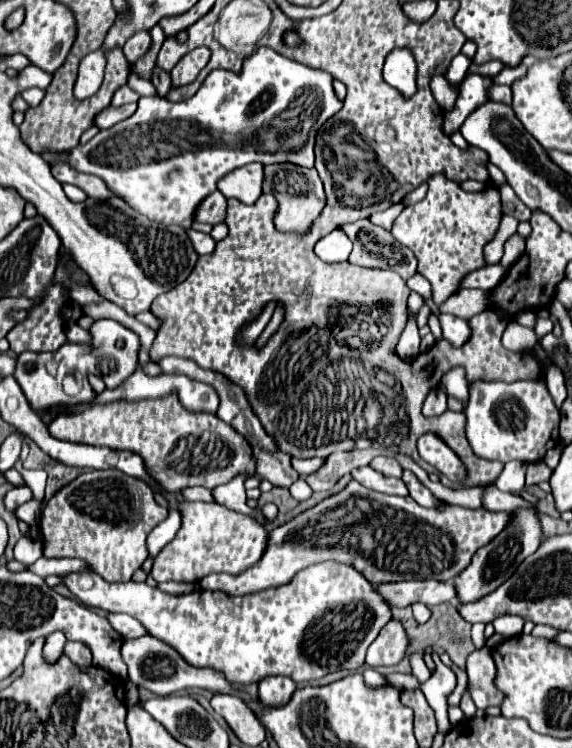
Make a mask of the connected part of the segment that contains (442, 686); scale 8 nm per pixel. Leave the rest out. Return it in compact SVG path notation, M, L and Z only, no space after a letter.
M433 652L431 657L436 665L435 672L431 675L428 682L420 682L420 690L428 698L431 708L435 712L438 732L448 732L452 728L448 720L448 704L446 696L454 690L456 686L456 676L450 668L446 668L439 658L437 652Z

